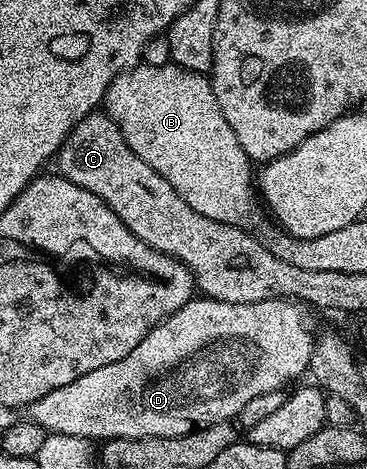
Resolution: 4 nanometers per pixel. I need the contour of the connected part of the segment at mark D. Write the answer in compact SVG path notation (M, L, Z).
M193 298L182 306L170 318L166 318L126 358L118 358L118 362L110 362L110 366L98 366L98 370L90 370L90 374L82 374L82 378L74 378L70 386L58 386L58 390L52 390L38 402L29 404L26 409L27 419L31 423L42 426L45 432L57 436L77 436L83 440L93 442L107 442L109 440L133 440L134 438L146 438L147 436L185 436L194 431L195 428L205 428L211 424L217 424L223 420L232 420L239 417L242 406L258 398L258 394L267 392L279 392L287 389L291 380L296 380L300 375L308 372L308 364L312 358L312 345L314 343L314 332L308 329L308 320L304 317L305 309L299 303L287 300L263 300L253 304L235 304L234 302L218 302L207 298Z

